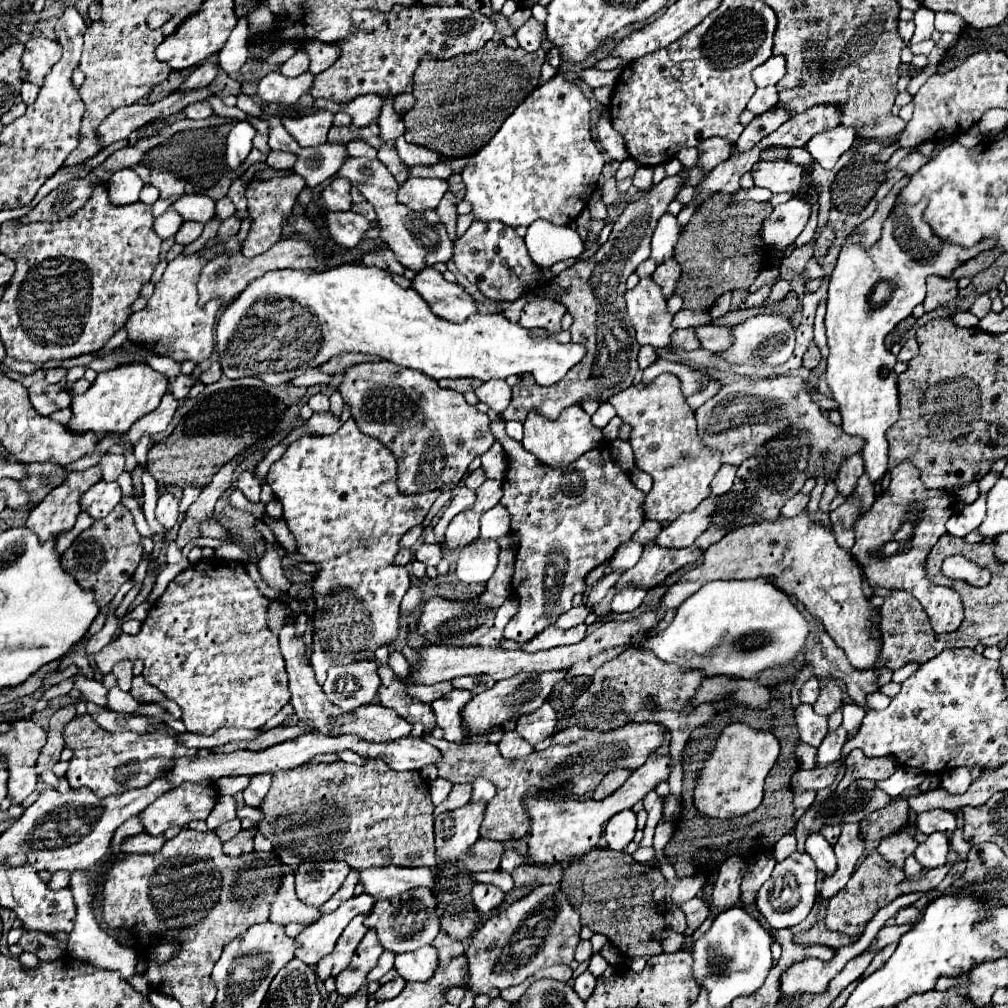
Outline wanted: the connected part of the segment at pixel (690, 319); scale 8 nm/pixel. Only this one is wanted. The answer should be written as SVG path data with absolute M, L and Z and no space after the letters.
M684 309L680 313L676 313L674 317L674 327L676 329L682 329L682 327L698 327L698 325L704 325L704 323L712 323L712 317L708 311L690 311L690 309Z

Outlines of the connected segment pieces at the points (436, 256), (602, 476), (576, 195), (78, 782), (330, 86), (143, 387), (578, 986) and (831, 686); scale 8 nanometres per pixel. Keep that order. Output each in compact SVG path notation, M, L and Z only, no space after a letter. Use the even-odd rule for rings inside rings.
M348 157L338 171L340 177L346 177L352 181L354 187L362 191L366 201L374 207L376 219L380 225L380 237L382 241L388 243L388 247L396 253L398 261L404 267L410 267L414 271L420 271L424 267L436 265L440 261L450 261L452 259L452 241L446 233L446 227L442 225L436 209L428 209L426 213L412 211L410 207L398 203L396 193L398 193L398 183L394 175L382 165L378 159L352 159Z
M504 419L492 421L492 435L504 447L506 453L512 453L508 459L508 473L502 481L504 497L502 505L510 511L512 531L520 537L520 545L516 549L516 571L512 579L512 587L520 599L518 615L506 625L506 639L519 642L521 645L534 639L540 631L554 625L562 613L572 607L572 599L576 593L586 593L584 577L604 561L610 561L614 551L628 541L636 529L644 523L642 503L646 493L636 489L620 465L616 465L610 447L598 445L592 451L584 453L578 461L564 467L548 467L540 463L532 453L528 453L522 443L508 437L504 429ZM526 617L532 623L520 623Z
M556 75L534 89L534 93L530 93L530 97L526 97L526 101L522 101L522 105L518 105L518 109L504 121L494 139L470 157L468 165L462 169L466 201L472 203L474 217L480 221L500 221L510 227L530 225L538 217L554 225L572 223L596 191L604 167L604 157L590 133L590 111L592 105L582 89L570 79L564 79L564 75Z
M90 715L76 717L76 721L70 721L70 725L66 725L66 747L74 751L74 759L70 761L70 769L66 773L70 787L88 787L98 797L140 789L150 785L156 777L164 777L170 759L192 759L196 755L194 749L186 749L176 741L176 733L168 725L156 719L152 721L158 725L154 733L108 733L100 729Z
M412 5L410 9L392 9L390 13L366 13L366 9L360 9L354 11L354 21L358 21L362 29L358 29L350 41L342 41L342 45L338 45L342 49L340 59L316 75L314 99L324 97L344 103L366 93L392 91L394 95L400 95L424 53L434 53L434 57L472 53L496 33L492 17L466 7Z
M146 363L122 365L112 371L100 373L86 393L82 393L80 397L72 397L72 419L66 427L78 435L90 431L98 439L104 439L110 433L126 433L134 421L158 407L162 395L166 393L166 387L168 379Z
M584 971L584 973L580 973L580 975L576 977L576 981L574 981L574 991L576 991L582 999L586 999L586 997L594 991L594 985L596 985L596 977L594 977L590 971Z
M828 677L826 683L824 681L820 683L822 683L822 689L820 689L818 701L814 703L814 711L818 715L832 715L844 703L844 691L838 685L838 681L832 677Z

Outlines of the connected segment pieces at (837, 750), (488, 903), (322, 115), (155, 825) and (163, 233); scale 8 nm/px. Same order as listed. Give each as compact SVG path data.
M838 727L836 731L830 731L830 733L824 737L822 745L818 747L818 755L816 755L818 765L828 765L830 761L834 761L834 759L840 757L842 745L846 743L846 735L848 735L846 729L844 729L844 727Z
M476 883L470 895L472 895L474 909L478 909L478 913L490 913L504 901L504 893L498 887L484 885L484 883Z
M316 109L310 115L280 117L280 121L302 147L312 147L326 143L328 131L334 123L334 113L328 109Z
M214 781L182 783L180 787L158 797L158 801L140 813L144 831L150 835L160 835L174 825L184 827L194 819L206 821L216 801L218 791Z
M168 207L160 217L156 217L152 229L154 229L156 235L164 241L164 239L168 239L168 237L174 237L174 235L178 233L178 229L182 227L182 223L184 223L182 215L178 215L172 207Z

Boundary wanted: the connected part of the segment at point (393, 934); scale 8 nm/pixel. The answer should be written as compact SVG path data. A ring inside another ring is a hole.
M410 889L392 899L380 899L374 913L364 919L368 929L378 933L378 941L384 949L392 953L406 953L418 947L430 945L440 931L440 913L436 911L436 897L430 889Z

